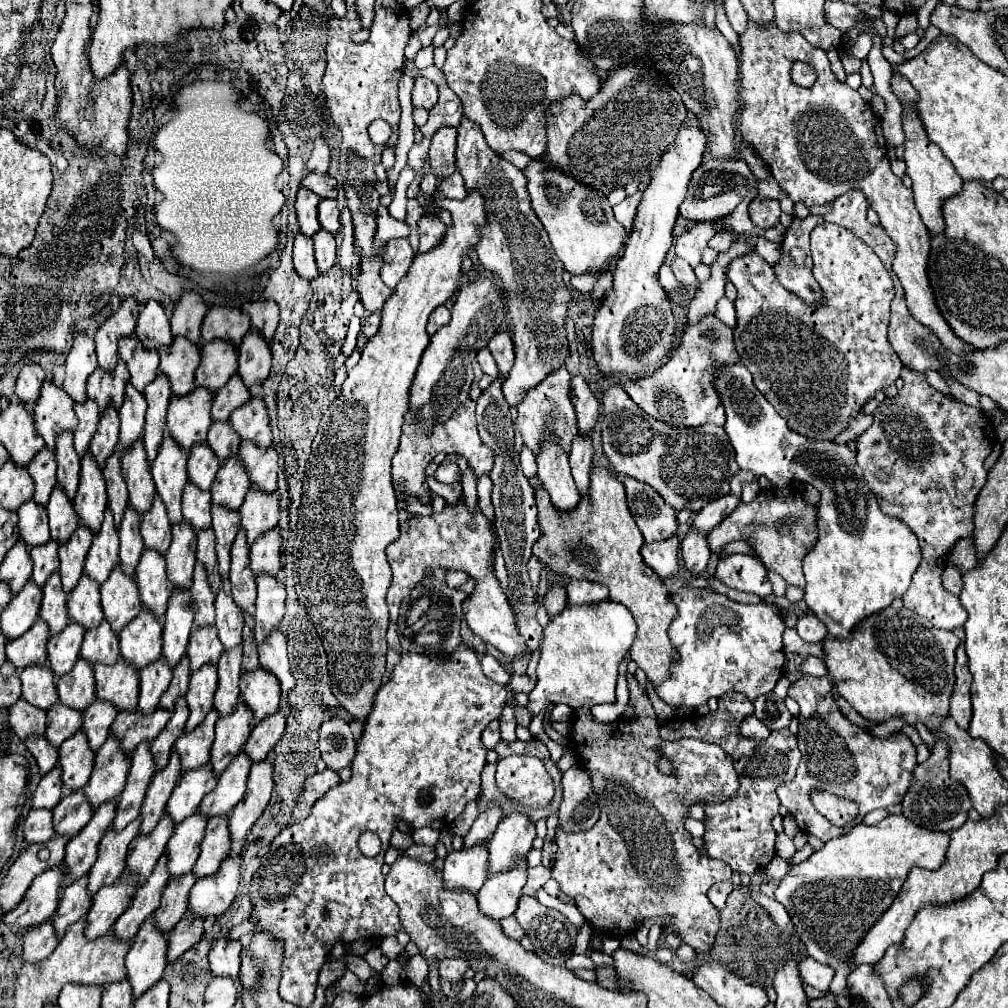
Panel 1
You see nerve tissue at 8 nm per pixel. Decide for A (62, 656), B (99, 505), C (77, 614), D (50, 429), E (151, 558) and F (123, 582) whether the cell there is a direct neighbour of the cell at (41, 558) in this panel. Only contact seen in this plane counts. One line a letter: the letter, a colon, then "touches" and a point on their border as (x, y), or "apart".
A: apart
B: apart
C: apart
D: apart
E: apart
F: apart

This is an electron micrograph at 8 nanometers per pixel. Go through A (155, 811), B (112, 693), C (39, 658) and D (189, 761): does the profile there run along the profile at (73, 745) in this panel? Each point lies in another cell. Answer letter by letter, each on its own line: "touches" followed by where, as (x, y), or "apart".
A: apart
B: apart
C: apart
D: apart

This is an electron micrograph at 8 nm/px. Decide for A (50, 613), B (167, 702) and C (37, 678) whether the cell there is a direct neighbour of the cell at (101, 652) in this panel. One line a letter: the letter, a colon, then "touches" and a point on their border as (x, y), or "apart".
A: apart
B: apart
C: apart

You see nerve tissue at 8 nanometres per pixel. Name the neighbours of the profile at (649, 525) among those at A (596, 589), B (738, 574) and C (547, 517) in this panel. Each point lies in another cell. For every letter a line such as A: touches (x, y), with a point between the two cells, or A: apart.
A: apart
B: apart
C: touches (630, 511)

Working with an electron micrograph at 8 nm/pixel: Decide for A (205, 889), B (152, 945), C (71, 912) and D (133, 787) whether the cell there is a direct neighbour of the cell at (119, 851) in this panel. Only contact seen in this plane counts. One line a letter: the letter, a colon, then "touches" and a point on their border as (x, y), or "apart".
A: apart
B: apart
C: touches (86, 887)
D: touches (124, 827)

